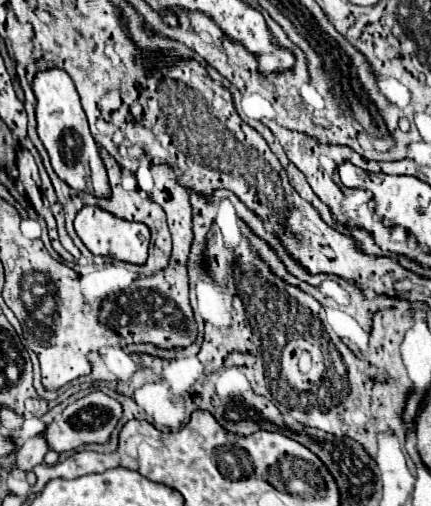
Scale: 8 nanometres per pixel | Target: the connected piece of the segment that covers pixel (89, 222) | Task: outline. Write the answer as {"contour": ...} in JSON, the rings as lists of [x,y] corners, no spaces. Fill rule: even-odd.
{"contour":[[[84,205],[76,219],[74,219],[74,229],[78,233],[78,237],[82,239],[82,243],[90,249],[90,253],[94,255],[104,255],[104,257],[114,257],[126,263],[136,263],[142,265],[148,257],[148,243],[150,243],[150,229],[144,223],[138,221],[126,221],[120,219],[116,215],[112,215],[110,211],[104,211],[100,207],[90,207]]]}

